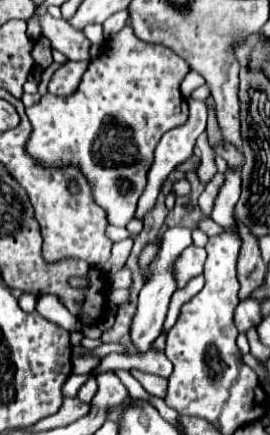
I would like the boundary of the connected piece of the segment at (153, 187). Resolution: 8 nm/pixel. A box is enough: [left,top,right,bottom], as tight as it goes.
[135,99,207,217]

